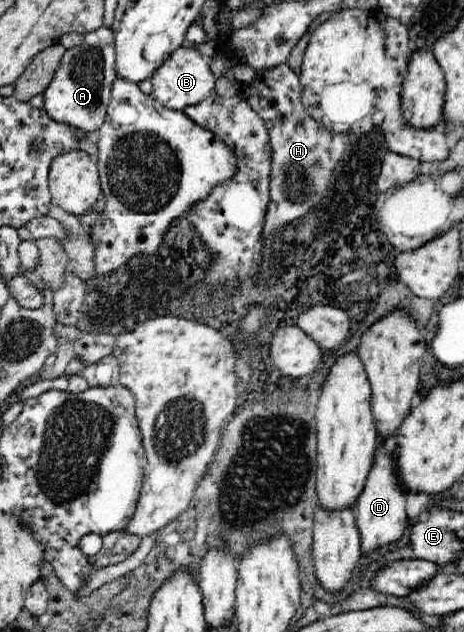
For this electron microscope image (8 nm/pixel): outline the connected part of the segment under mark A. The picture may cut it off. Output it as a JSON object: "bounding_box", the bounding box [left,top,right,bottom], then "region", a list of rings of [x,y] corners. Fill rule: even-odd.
{"bounding_box":[43,26,119,132],"region":[[[106,26],[85,34],[81,45],[74,46],[64,53],[54,79],[43,92],[44,110],[50,118],[84,132],[100,130],[106,119],[111,88],[119,77],[115,69],[114,32]]]}

